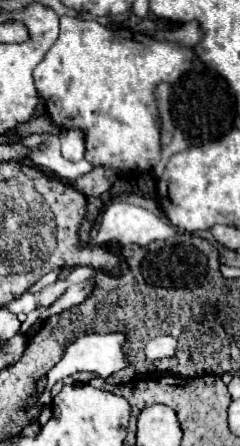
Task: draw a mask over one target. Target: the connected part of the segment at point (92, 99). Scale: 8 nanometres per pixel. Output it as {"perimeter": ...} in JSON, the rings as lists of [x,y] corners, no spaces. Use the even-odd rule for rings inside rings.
{"perimeter":[[[62,16],[60,18],[60,36],[54,42],[54,46],[48,50],[48,54],[44,56],[44,60],[38,64],[36,70],[33,71],[34,82],[38,88],[38,94],[46,100],[48,112],[52,116],[53,122],[60,129],[80,129],[86,134],[86,160],[92,166],[104,166],[104,168],[112,168],[116,170],[116,174],[134,174],[134,172],[146,172],[150,168],[154,168],[160,162],[160,114],[156,108],[156,98],[154,98],[154,88],[160,82],[178,82],[192,66],[192,52],[188,48],[180,48],[174,42],[158,42],[154,38],[148,38],[146,34],[132,34],[132,30],[127,28],[110,29],[102,24],[98,24],[96,20],[80,20],[74,16]]]}

